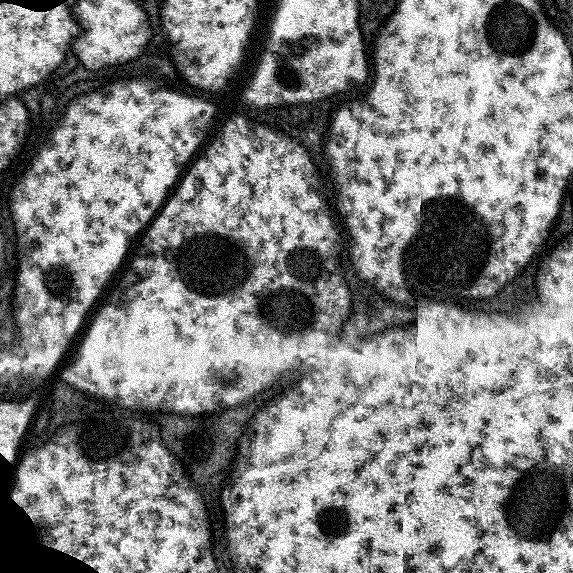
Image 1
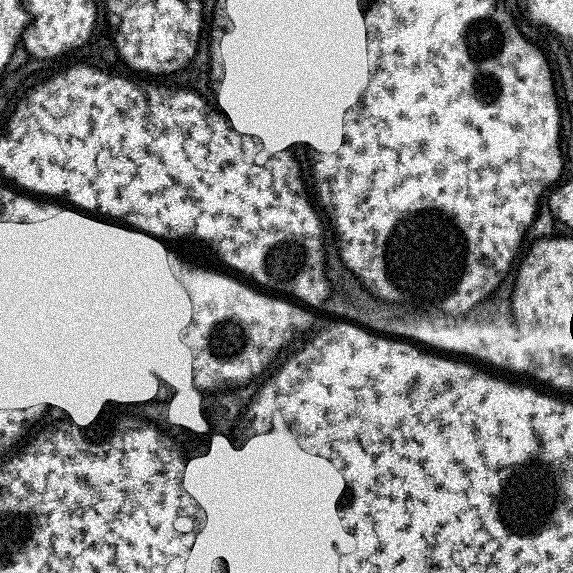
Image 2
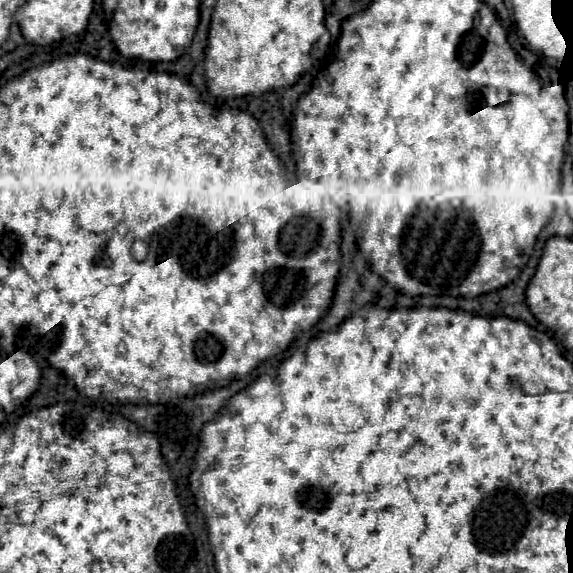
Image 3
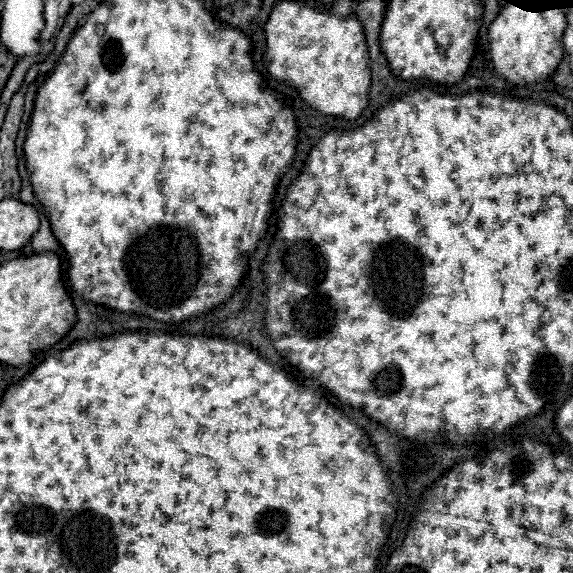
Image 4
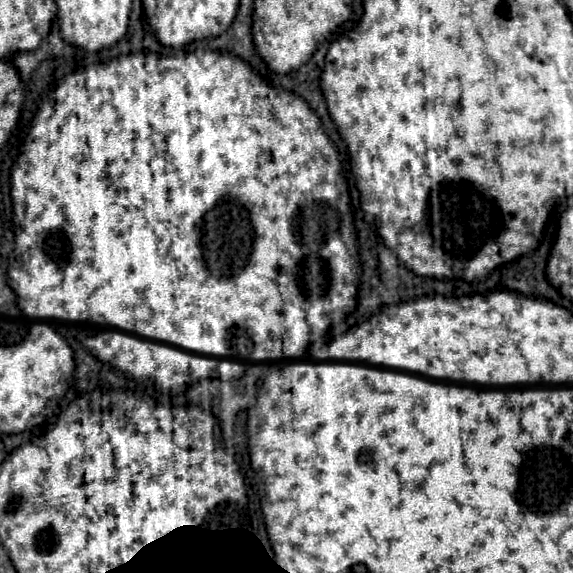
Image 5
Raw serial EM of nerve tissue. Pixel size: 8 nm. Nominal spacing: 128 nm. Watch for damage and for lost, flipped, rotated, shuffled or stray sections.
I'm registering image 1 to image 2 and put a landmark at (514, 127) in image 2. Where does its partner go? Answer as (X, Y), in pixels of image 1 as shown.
(531, 115)

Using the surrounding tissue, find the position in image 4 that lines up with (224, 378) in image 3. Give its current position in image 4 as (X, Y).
(365, 412)

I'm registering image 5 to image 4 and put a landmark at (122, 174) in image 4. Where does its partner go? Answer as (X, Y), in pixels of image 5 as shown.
(505, 128)

